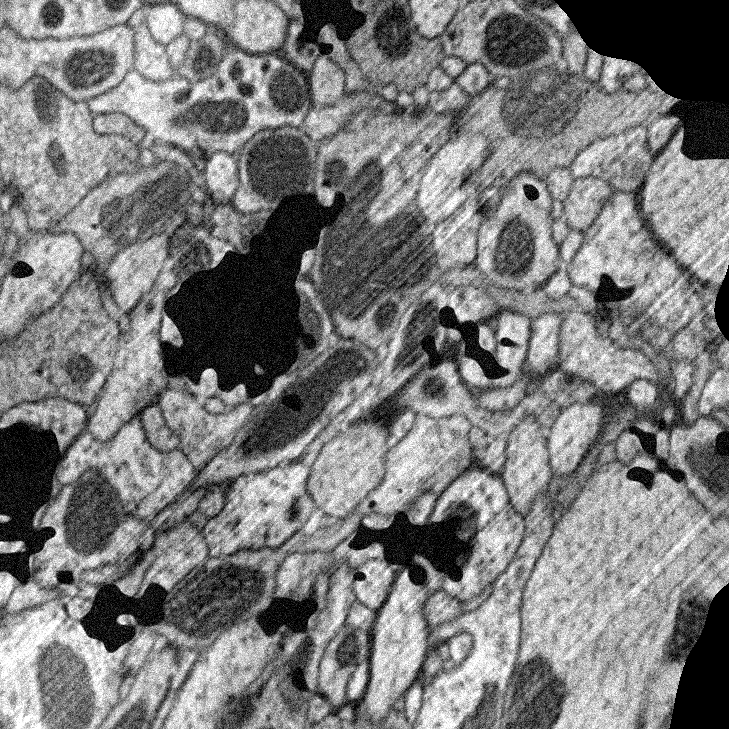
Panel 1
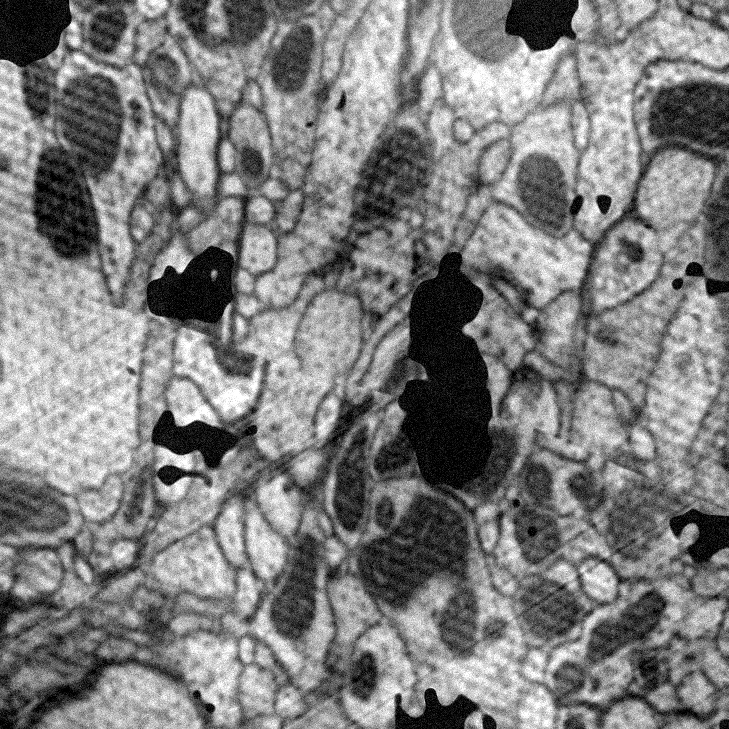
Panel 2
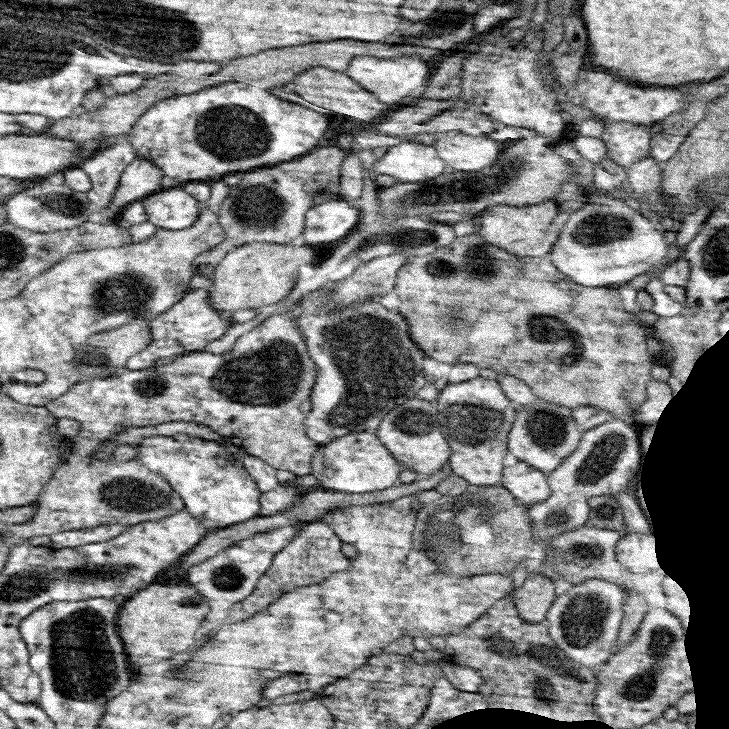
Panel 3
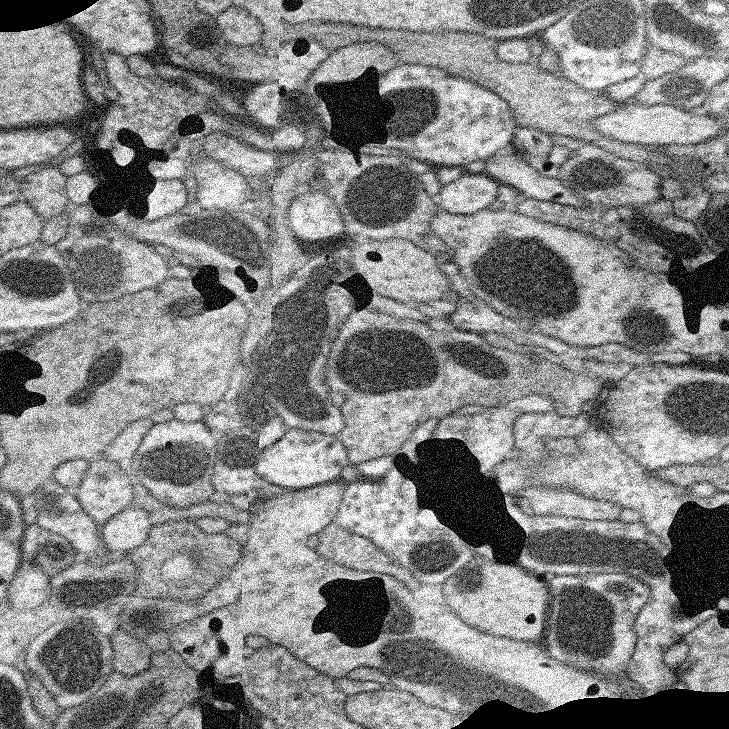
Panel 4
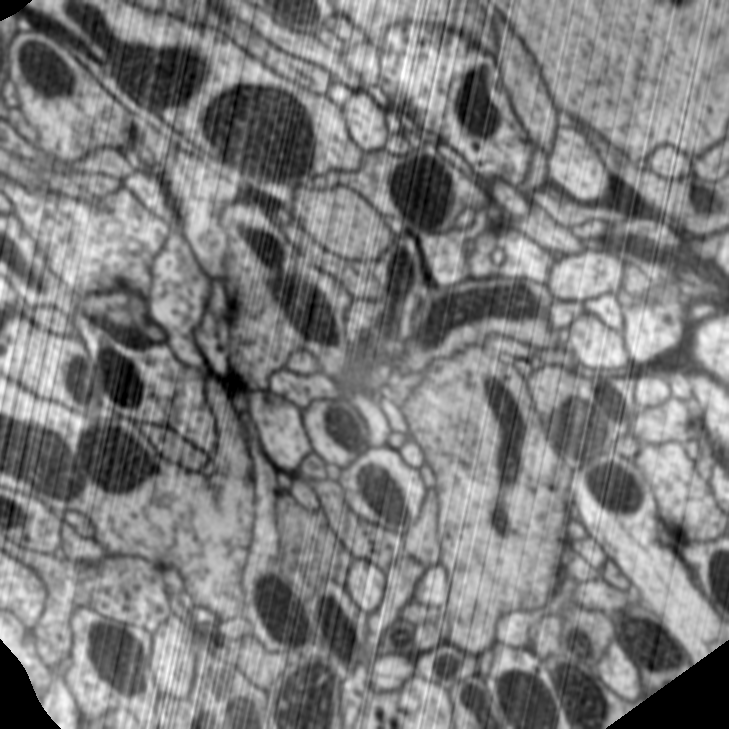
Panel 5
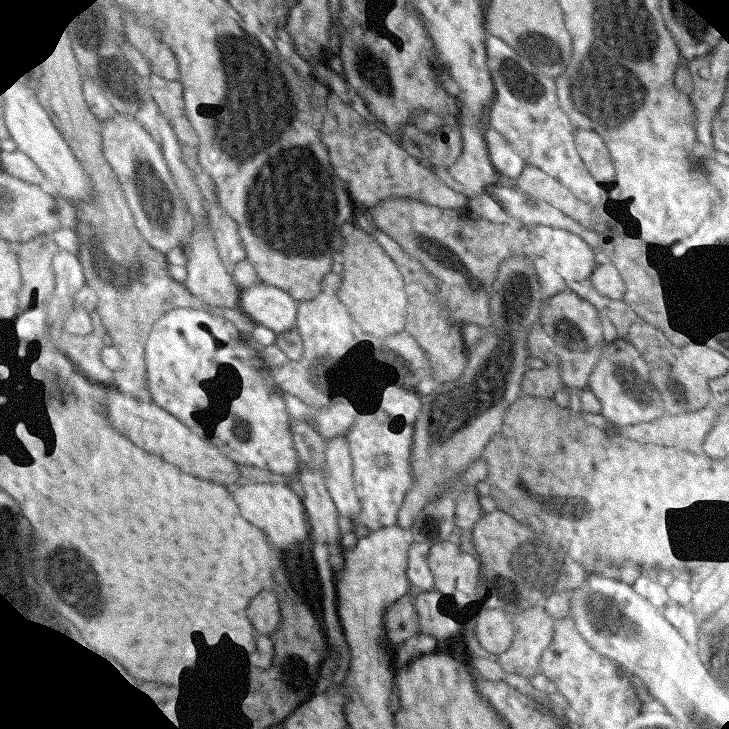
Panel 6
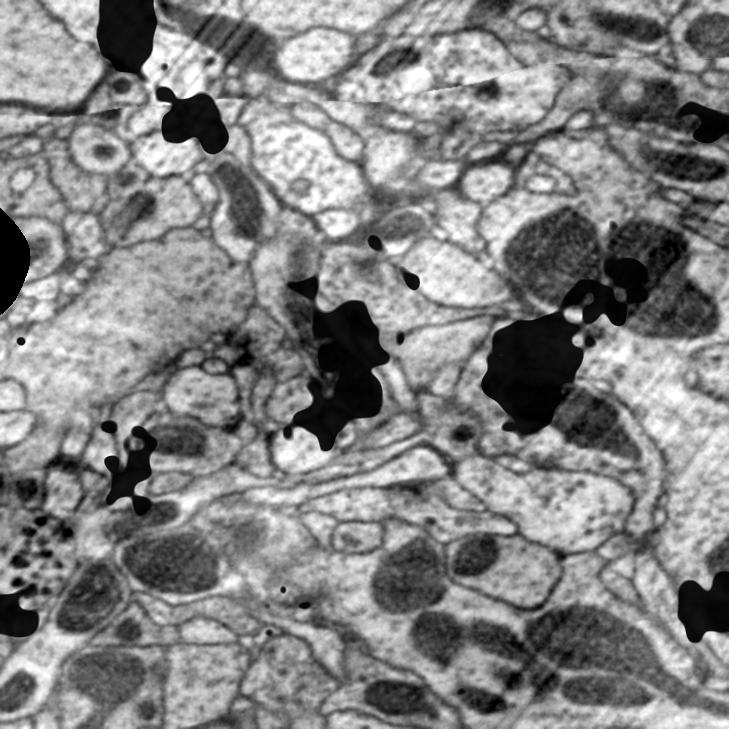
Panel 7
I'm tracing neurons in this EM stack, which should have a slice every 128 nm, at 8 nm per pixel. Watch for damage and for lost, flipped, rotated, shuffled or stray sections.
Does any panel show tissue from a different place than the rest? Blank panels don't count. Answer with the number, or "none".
none

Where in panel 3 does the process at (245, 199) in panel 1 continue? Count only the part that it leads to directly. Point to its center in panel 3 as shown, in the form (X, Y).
(542, 433)

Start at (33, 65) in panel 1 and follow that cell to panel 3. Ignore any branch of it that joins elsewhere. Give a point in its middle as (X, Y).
(584, 622)

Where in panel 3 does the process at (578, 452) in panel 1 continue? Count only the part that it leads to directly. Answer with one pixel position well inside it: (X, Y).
(392, 81)

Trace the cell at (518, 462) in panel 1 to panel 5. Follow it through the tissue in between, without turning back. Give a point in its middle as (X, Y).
(526, 89)

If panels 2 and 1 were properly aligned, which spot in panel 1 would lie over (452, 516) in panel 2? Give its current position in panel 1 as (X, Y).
(328, 283)

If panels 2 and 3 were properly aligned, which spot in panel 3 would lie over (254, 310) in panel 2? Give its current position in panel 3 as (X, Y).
(229, 196)

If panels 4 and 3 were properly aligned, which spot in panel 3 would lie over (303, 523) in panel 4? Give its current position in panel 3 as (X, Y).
(359, 531)

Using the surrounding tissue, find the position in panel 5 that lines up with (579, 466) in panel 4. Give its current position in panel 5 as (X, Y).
(87, 214)

